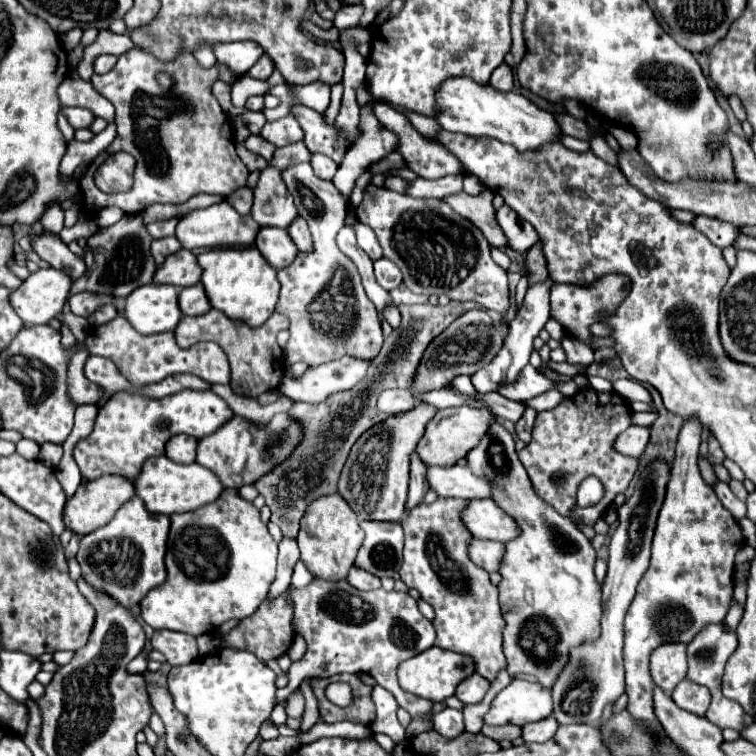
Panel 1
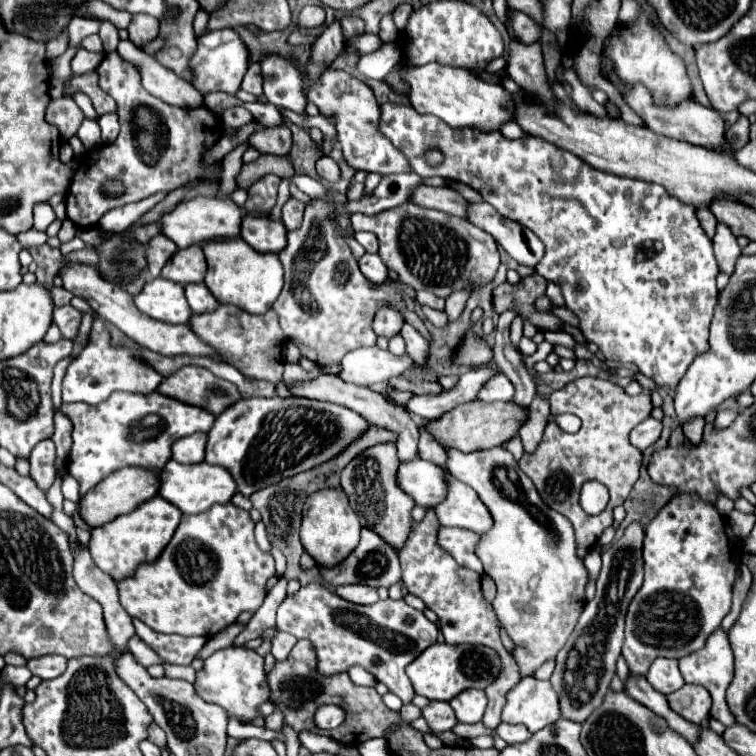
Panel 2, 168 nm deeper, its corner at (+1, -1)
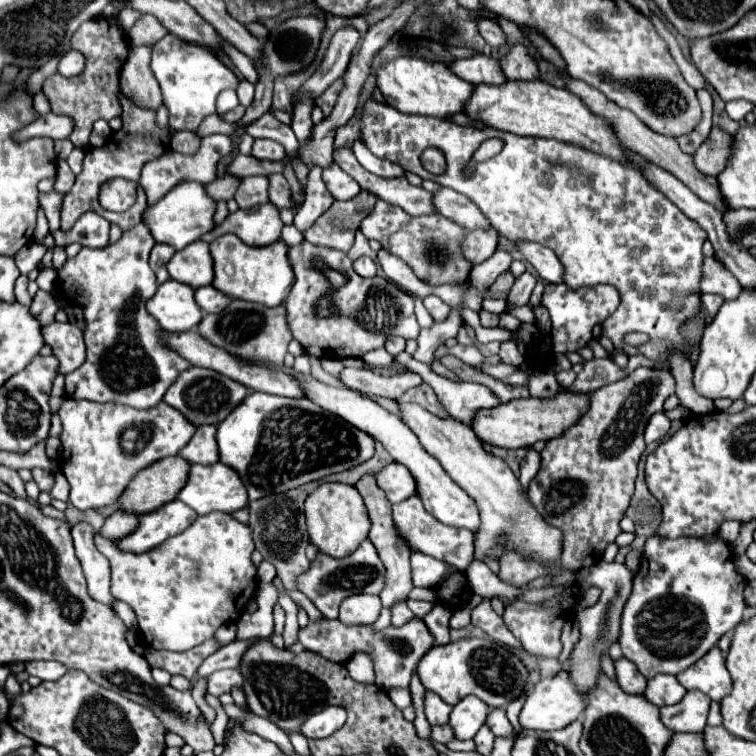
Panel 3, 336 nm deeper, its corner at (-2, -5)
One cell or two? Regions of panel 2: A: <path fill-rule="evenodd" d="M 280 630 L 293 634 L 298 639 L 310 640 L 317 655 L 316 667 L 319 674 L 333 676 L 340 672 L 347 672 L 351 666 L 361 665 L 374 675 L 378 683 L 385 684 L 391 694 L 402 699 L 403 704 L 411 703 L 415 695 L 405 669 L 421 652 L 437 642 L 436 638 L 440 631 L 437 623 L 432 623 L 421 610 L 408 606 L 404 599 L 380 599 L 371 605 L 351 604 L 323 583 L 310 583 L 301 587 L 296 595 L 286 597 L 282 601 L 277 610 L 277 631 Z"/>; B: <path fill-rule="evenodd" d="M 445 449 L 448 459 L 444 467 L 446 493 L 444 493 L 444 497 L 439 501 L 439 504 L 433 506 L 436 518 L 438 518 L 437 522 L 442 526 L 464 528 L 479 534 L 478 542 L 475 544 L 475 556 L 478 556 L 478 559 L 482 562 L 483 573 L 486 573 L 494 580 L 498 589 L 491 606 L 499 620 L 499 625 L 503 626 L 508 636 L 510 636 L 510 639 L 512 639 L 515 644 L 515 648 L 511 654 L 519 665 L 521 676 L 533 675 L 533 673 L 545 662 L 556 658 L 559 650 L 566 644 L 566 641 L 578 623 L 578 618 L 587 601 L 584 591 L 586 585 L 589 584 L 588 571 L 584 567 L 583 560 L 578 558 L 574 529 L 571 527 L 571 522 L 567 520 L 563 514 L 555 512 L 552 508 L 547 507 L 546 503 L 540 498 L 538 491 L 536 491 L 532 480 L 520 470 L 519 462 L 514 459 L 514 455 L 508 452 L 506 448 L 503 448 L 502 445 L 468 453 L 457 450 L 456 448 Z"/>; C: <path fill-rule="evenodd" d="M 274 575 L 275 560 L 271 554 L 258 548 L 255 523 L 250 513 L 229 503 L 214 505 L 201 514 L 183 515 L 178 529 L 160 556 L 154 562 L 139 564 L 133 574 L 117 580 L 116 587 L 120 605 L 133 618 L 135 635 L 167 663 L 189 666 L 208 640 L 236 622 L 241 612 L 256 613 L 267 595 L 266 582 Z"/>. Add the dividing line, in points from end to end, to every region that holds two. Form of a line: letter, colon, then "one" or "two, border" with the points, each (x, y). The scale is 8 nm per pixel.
A: one
B: two, border (445, 471), (469, 485), (489, 512), (490, 527), (478, 533)
C: two, border (133, 618), (136, 617), (155, 631), (162, 633), (187, 636), (204, 635), (209, 638)

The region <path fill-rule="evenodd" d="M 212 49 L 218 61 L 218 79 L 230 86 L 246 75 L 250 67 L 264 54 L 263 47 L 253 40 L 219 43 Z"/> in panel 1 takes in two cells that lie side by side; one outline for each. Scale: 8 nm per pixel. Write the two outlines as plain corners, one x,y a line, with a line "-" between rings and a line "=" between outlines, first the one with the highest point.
253,40
219,43
212,48
218,64
225,64
233,73
246,75
264,54
263,47
=
216,64
218,70
218,79
227,83
227,85
234,85
243,75
238,73
233,73
229,67
225,64

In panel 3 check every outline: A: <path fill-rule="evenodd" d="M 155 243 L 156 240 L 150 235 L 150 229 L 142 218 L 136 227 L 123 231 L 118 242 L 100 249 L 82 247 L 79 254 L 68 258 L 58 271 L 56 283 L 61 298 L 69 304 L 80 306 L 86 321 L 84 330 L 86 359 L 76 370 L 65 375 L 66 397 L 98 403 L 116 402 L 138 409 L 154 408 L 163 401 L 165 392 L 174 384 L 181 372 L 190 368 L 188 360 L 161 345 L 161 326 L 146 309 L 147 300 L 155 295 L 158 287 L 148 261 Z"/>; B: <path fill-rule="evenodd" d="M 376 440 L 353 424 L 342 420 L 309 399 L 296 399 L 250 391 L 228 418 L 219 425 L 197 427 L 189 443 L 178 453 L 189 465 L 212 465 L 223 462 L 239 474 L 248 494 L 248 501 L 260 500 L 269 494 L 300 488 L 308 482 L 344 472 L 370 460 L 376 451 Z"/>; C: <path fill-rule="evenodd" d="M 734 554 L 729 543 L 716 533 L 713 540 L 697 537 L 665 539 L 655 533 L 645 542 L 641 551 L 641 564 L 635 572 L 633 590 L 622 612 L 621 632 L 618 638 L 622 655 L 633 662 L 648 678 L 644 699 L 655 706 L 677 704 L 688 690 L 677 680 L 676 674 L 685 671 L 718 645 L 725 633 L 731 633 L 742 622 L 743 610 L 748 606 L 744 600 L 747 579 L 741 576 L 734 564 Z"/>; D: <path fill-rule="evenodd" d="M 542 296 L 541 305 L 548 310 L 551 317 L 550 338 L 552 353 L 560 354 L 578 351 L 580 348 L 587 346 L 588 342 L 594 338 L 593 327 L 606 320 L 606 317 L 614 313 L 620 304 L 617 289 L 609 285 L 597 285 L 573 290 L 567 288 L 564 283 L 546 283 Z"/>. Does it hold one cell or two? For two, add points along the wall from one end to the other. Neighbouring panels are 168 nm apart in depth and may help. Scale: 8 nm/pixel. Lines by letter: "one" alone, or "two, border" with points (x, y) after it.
A: one
B: two, border (216, 425), (215, 441), (219, 460)
C: two, border (675, 675), (662, 672), (648, 679)
D: one

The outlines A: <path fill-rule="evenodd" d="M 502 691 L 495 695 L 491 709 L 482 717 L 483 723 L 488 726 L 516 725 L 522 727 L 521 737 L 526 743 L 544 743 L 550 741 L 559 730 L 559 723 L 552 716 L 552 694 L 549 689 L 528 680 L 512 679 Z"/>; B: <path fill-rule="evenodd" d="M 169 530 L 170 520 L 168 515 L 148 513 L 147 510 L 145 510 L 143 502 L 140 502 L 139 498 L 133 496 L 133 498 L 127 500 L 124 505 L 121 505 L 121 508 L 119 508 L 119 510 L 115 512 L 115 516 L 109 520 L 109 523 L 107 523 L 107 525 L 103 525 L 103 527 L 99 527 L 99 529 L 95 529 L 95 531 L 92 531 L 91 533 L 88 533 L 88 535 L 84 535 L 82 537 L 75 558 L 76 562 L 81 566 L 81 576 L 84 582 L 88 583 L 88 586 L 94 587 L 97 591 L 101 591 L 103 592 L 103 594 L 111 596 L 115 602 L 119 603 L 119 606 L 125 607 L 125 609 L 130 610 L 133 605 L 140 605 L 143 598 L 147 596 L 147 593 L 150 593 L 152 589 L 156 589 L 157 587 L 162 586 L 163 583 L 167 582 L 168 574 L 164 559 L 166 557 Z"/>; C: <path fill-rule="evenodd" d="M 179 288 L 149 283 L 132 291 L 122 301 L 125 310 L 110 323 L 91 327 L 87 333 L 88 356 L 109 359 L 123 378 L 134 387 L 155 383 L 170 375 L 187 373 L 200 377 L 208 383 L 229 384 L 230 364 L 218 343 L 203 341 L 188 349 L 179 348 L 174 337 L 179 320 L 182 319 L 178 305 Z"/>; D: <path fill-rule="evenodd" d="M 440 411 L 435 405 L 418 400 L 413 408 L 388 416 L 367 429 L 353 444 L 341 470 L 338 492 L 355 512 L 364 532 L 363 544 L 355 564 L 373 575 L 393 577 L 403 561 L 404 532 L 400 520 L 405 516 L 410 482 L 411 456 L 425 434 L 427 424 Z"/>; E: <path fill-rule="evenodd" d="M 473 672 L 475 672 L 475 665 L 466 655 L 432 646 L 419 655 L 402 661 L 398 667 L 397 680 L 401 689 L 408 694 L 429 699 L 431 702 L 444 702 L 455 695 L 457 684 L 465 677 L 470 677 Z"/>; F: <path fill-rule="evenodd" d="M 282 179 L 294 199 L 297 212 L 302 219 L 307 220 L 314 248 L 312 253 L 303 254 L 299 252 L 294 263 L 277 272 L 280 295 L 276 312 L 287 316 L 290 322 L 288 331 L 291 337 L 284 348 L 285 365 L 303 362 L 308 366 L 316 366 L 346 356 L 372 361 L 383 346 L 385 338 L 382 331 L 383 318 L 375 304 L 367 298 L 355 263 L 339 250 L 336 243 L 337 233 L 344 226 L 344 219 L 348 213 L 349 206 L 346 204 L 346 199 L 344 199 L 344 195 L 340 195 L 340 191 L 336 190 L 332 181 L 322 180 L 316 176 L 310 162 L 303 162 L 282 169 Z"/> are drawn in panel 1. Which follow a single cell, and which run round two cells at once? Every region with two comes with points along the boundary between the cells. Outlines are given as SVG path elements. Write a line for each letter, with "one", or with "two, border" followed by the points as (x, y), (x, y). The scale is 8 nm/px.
A: two, border (551, 716), (545, 716), (529, 722), (522, 728)
B: one
C: two, border (122, 313), (126, 320), (145, 337), (149, 334), (161, 333), (167, 330), (173, 332)
D: two, border (360, 521), (364, 519), (399, 521)
E: one
F: one

